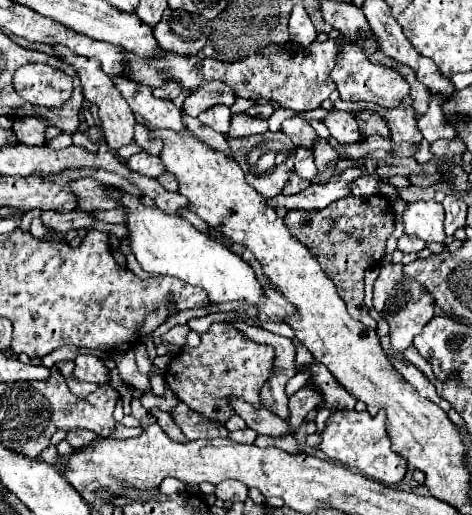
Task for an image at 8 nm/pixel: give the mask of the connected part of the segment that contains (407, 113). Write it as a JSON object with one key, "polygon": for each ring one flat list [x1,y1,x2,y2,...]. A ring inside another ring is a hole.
{"polygon":[[394,107,394,109,388,109,386,113,380,111,380,115,386,117,394,141,414,141,414,143,422,141,422,133,416,127,412,107]]}

